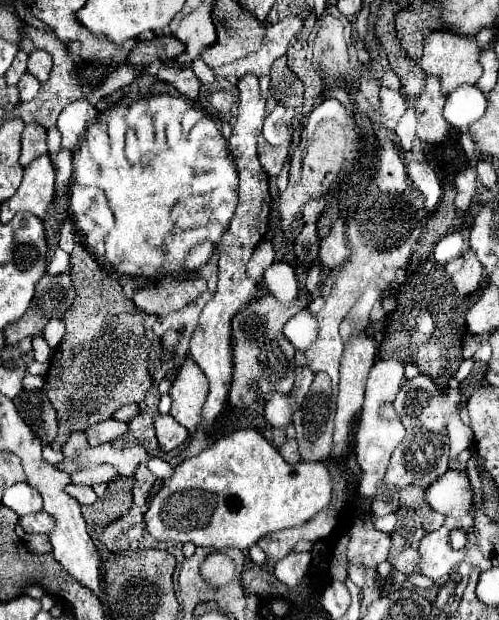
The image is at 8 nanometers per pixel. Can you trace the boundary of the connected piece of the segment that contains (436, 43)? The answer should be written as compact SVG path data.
M436 30L426 38L424 44L424 54L420 60L420 68L428 74L428 76L438 76L440 84L442 84L442 94L448 96L450 92L454 92L458 86L464 84L474 84L480 76L482 76L482 66L478 62L480 56L480 48L476 44L474 38L470 36L460 36L454 32L444 32L444 30Z

